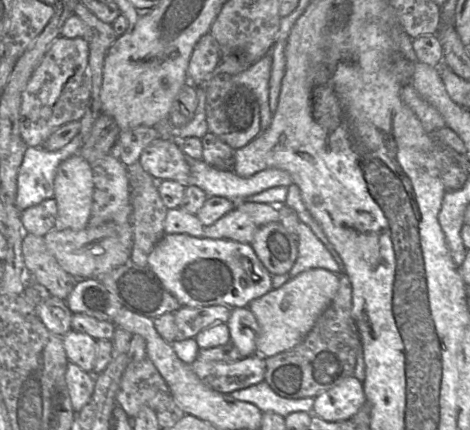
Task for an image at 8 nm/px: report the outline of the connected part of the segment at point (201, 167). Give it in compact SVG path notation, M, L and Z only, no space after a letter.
M186 155L190 167L190 184L198 186L208 197L225 197L233 202L263 192L273 187L293 185L290 174L281 169L270 168L249 177L238 176L231 170L220 170Z

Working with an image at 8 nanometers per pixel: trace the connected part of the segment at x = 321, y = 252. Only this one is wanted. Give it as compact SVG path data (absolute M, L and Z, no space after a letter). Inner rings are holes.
M304 223L298 225L298 256L289 273L272 276L272 287L277 289L300 273L314 268L323 268L338 275L338 264L324 244Z

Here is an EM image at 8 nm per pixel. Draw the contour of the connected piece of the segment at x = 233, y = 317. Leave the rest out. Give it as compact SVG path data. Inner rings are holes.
M248 307L232 308L227 325L230 330L230 341L237 347L242 357L257 354L259 325Z

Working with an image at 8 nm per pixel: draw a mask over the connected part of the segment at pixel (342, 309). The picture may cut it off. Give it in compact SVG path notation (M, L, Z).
M345 273L339 275L339 287L330 305L303 341L290 350L265 358L264 380L282 397L315 398L346 377L353 376L360 349L361 339L352 316L352 285Z

